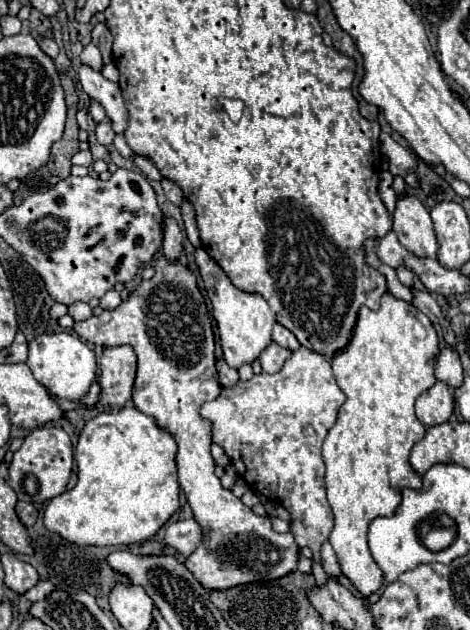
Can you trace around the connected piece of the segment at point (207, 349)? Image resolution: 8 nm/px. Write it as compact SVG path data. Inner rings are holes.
M157 257L155 263L155 275L149 281L141 281L141 285L129 293L129 297L113 311L103 311L99 317L89 317L87 321L75 323L75 333L101 347L119 347L119 345L131 345L139 359L139 375L135 379L135 391L133 391L133 405L143 411L145 415L155 417L155 421L169 429L179 445L177 451L177 471L179 471L179 485L185 491L185 497L193 509L195 521L201 525L203 539L201 545L187 557L183 563L197 581L209 589L209 591L221 591L231 589L235 585L245 585L253 581L273 581L279 579L291 571L297 569L297 557L299 547L293 541L291 533L277 533L271 527L271 519L259 517L253 513L251 507L243 505L239 497L235 497L231 491L221 487L219 477L215 477L215 461L211 457L211 427L209 421L205 421L199 413L201 405L205 401L213 401L221 393L221 385L217 381L217 367L215 367L215 335L207 311L207 303L197 289L197 277L195 273L175 261L169 261L167 257Z

